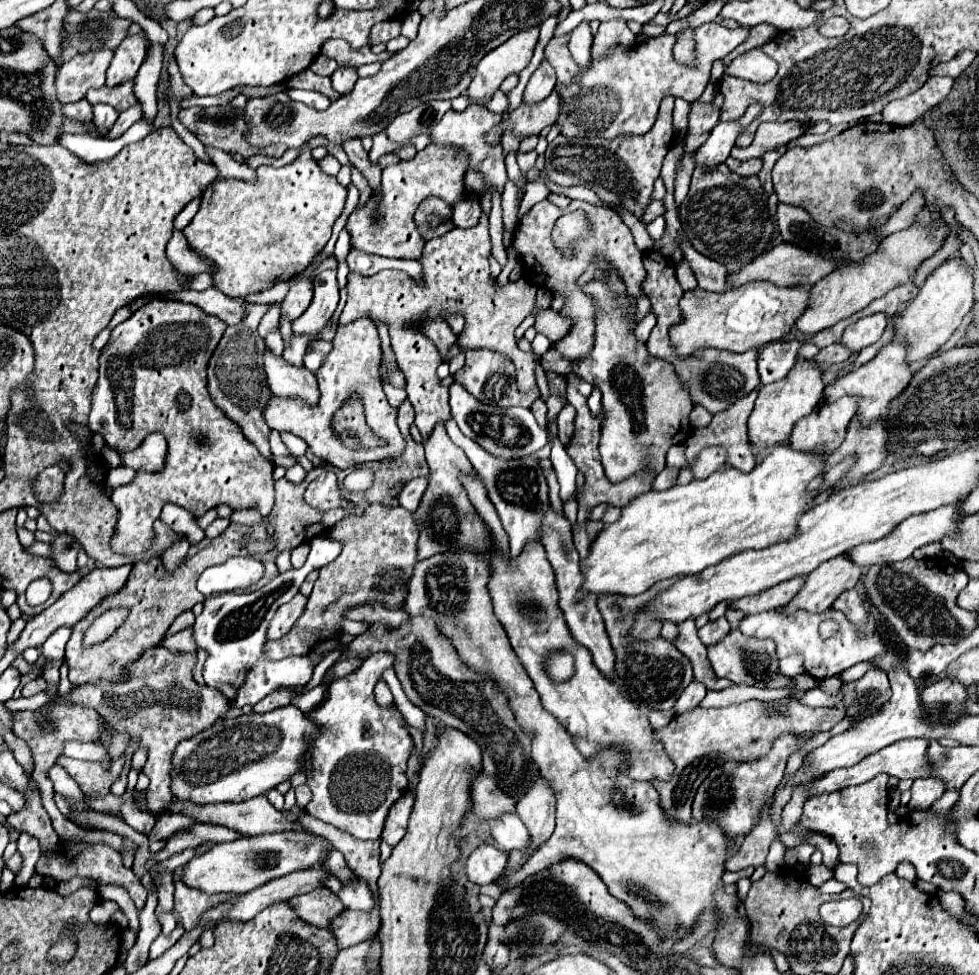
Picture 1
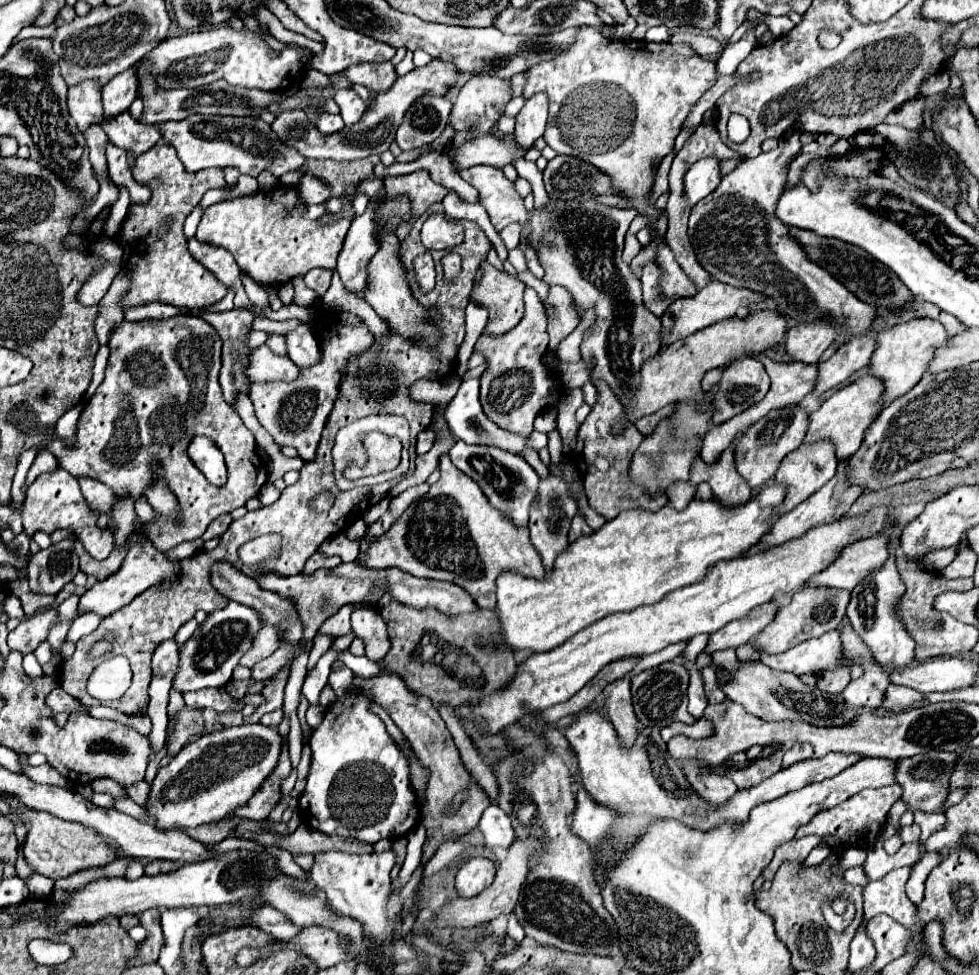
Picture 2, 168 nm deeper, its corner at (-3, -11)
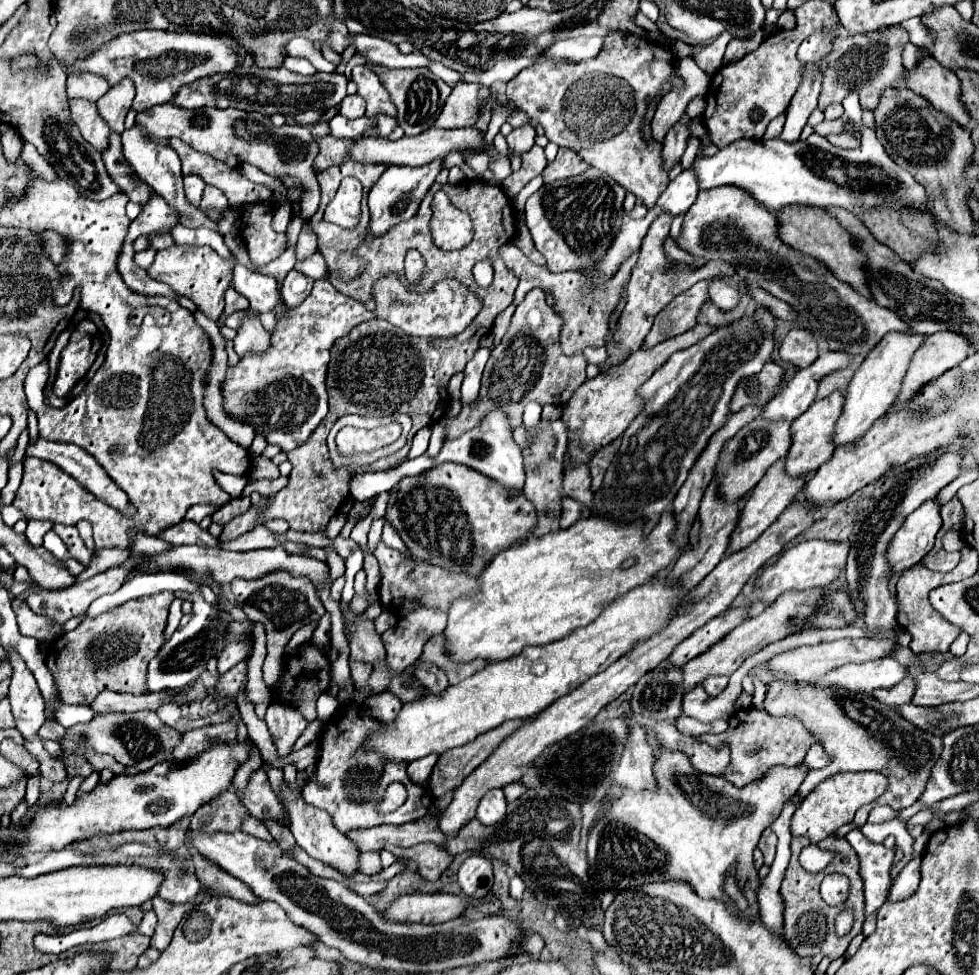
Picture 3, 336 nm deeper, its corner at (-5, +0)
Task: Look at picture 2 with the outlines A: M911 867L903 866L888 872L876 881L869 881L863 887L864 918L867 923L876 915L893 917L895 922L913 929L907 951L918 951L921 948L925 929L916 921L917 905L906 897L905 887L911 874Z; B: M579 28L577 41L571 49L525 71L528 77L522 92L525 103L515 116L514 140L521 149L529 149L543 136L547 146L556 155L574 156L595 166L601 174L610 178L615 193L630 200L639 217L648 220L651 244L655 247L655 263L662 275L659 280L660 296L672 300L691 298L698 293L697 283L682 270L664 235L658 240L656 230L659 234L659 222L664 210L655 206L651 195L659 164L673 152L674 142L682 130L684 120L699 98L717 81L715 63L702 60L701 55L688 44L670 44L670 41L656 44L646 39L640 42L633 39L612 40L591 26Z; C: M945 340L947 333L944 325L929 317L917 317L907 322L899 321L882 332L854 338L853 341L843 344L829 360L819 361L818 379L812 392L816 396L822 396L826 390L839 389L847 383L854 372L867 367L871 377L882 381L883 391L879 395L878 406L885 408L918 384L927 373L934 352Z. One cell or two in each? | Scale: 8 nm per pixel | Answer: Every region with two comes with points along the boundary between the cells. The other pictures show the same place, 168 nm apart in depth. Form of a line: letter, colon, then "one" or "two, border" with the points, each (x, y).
A: one
B: two, border (525, 100), (537, 92), (544, 92), (546, 94), (548, 114), (543, 135)
C: two, border (873, 335), (874, 349), (870, 354), (868, 367)

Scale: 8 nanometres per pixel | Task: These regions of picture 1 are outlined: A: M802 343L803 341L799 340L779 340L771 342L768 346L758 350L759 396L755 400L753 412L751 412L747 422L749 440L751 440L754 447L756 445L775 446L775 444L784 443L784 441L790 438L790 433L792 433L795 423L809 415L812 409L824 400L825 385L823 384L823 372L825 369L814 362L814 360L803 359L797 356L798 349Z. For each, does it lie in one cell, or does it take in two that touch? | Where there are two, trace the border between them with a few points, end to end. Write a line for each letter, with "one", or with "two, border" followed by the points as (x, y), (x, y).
A: two, border (797, 356), (791, 368), (784, 376), (760, 386)

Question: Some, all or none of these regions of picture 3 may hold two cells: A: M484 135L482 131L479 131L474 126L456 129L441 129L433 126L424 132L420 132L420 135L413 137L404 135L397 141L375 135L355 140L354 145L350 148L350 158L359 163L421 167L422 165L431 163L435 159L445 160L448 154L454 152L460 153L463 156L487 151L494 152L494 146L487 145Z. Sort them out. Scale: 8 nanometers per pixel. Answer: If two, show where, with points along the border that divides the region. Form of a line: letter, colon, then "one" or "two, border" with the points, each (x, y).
A: one

